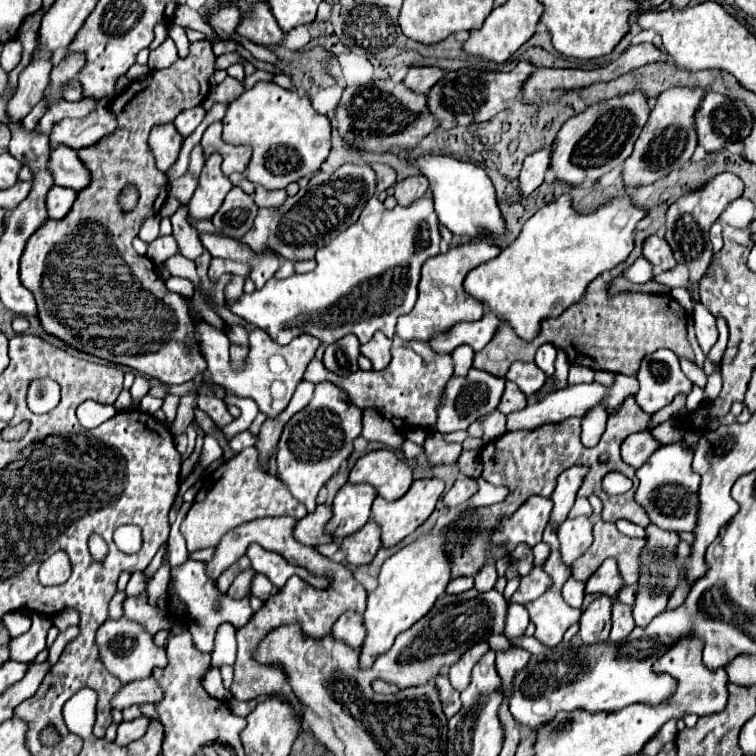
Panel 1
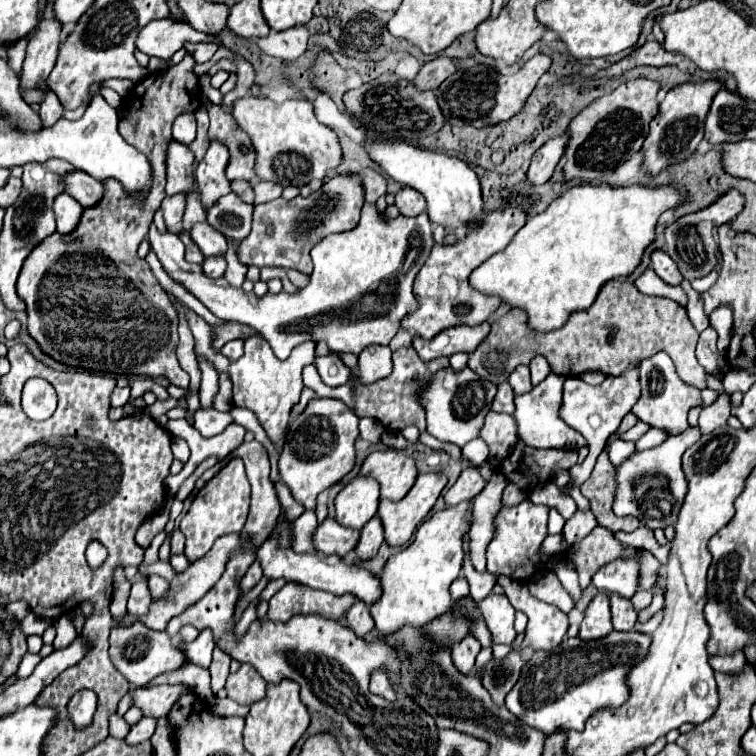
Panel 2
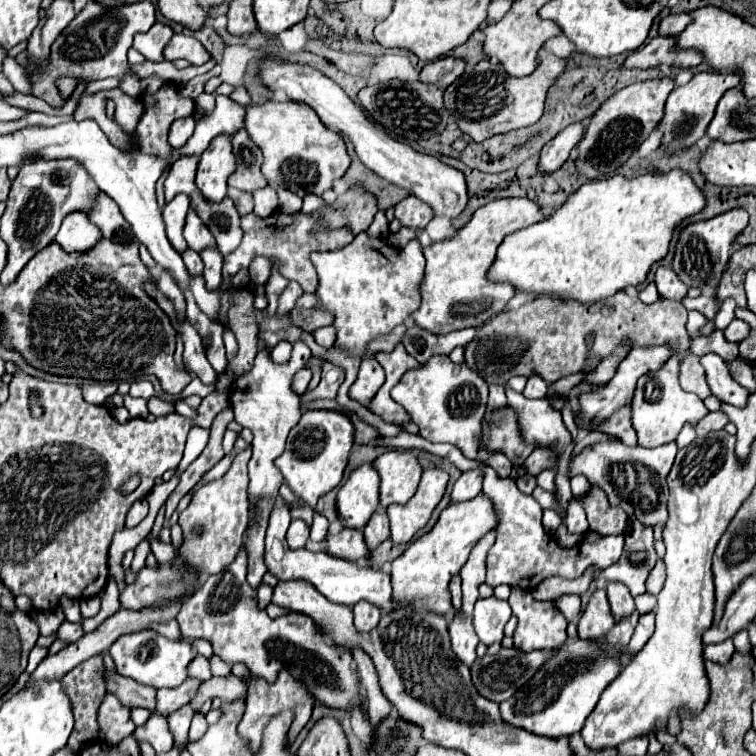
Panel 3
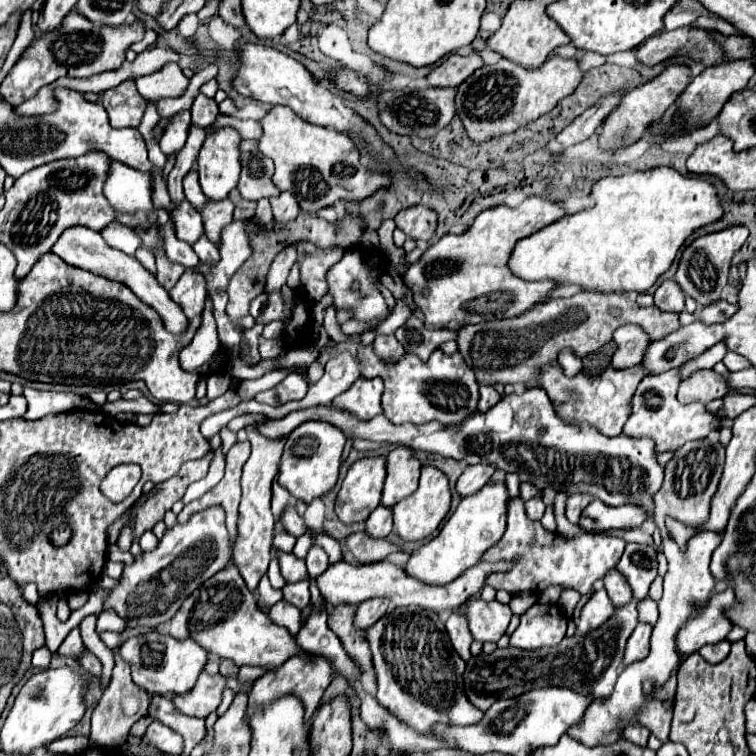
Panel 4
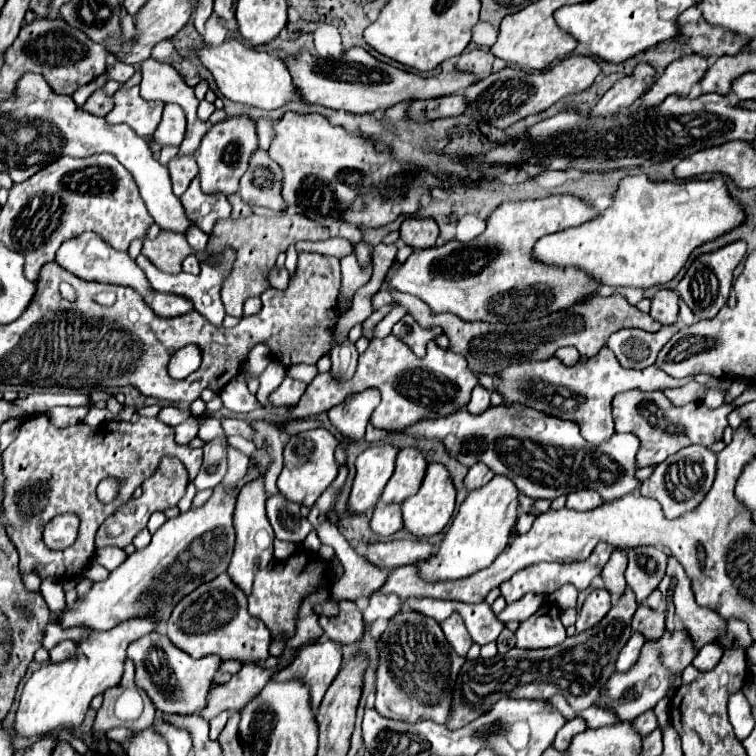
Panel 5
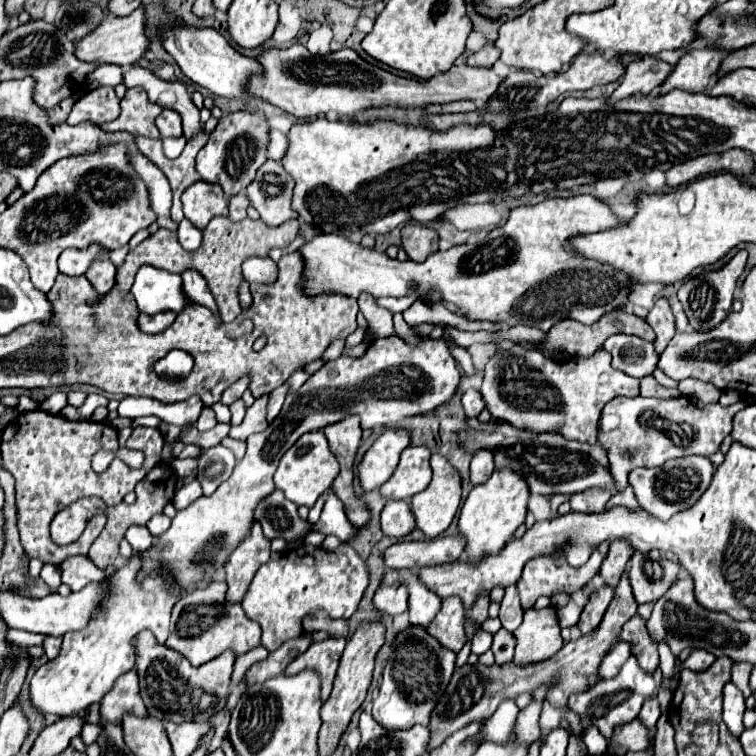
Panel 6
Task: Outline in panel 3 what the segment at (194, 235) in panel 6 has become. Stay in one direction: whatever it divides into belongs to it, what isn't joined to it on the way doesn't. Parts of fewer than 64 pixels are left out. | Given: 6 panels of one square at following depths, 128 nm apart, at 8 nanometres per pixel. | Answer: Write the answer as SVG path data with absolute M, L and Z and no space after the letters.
M204 248L200 252L204 260L204 280L210 290L216 290L222 284L222 254L216 248Z

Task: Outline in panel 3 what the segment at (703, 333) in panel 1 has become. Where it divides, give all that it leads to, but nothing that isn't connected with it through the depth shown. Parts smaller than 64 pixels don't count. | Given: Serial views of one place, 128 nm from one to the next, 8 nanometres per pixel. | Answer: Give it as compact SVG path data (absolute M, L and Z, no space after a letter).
M706 354L700 358L706 373L706 379L710 390L720 402L732 404L736 408L744 408L748 402L750 392L742 388L728 372L726 362L716 354Z

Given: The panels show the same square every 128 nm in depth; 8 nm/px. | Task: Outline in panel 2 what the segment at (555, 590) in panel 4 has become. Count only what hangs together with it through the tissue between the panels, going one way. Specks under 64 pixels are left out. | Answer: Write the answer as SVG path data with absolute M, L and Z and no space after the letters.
M596 526L582 544L574 546L572 550L572 562L578 568L580 576L580 588L588 588L594 572L598 572L604 564L616 558L636 558L636 548L624 548L610 530Z

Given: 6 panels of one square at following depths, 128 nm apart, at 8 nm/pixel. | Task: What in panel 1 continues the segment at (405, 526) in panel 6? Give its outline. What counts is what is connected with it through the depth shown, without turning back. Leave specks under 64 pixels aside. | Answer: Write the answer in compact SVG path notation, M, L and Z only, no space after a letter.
M370 520L364 528L360 528L356 534L342 540L340 548L348 554L346 560L354 566L358 564L370 564L382 546L380 542L380 528L374 520Z

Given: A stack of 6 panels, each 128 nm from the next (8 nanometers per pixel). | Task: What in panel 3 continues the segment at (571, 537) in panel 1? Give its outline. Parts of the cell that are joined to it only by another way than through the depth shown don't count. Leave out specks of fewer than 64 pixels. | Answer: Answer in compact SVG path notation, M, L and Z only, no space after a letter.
M572 500L570 506L568 506L566 526L568 526L568 532L572 532L572 534L584 534L584 532L588 532L586 512L584 512L584 508L582 508L582 504L578 500Z

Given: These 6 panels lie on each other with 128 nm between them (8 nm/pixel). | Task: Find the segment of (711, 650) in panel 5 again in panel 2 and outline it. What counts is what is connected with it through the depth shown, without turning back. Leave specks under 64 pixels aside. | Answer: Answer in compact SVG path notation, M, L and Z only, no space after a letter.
M734 652L734 656L710 656L708 662L716 672L738 674L746 664L746 656L742 652Z

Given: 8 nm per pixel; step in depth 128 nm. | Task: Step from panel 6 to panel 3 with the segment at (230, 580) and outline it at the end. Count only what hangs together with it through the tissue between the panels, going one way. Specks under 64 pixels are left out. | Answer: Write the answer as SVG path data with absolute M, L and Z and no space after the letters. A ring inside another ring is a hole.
M294 308L290 315L292 317L293 325L300 327L307 332L313 332L315 329L332 325L334 321L334 317L331 313L314 308ZM300 340L294 344L292 358L288 364L274 364L270 360L270 354L266 350L260 350L254 362L254 368L240 376L234 386L232 386L232 410L234 410L234 420L242 428L250 428L254 434L252 440L252 458L248 462L248 500L250 500L250 516L254 522L248 524L246 530L246 554L248 554L248 584L252 588L258 588L262 582L262 576L266 572L264 564L264 532L268 526L268 516L270 510L278 498L278 488L282 484L280 470L274 466L274 460L284 452L284 444L288 438L288 432L294 428L294 424L300 420L302 410L300 410L300 396L292 392L290 384L294 374L304 368L304 364L310 360L310 348Z

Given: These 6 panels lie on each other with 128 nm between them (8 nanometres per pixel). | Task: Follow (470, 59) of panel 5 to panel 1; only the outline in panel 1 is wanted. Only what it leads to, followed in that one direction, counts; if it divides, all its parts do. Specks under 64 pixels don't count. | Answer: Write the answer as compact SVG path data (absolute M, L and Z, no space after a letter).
M414 66L404 78L404 84L414 92L426 94L442 76L444 76L444 70L440 66Z

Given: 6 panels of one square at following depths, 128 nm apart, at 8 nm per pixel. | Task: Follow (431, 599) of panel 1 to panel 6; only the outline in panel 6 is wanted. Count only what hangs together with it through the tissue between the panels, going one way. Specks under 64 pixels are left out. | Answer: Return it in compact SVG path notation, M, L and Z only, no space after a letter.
M510 468L496 470L490 480L474 486L468 494L458 520L458 532L468 540L466 556L470 562L478 562L484 554L498 554L500 548L512 540L514 530L524 524L528 514L528 484L522 476L516 476Z

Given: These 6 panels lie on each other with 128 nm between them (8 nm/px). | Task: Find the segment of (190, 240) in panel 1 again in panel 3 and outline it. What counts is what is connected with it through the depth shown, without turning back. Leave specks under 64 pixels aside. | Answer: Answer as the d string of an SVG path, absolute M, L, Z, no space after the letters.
M186 250L182 258L184 258L184 264L186 264L190 276L202 276L204 264L202 264L202 258L198 256L198 252L194 252L194 250Z

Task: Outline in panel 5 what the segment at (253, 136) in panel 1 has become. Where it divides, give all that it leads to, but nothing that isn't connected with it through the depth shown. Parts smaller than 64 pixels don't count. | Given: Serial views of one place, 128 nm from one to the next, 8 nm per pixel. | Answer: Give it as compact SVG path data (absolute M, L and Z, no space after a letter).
M286 112L284 118L274 126L276 138L272 140L272 146L268 154L284 172L282 180L282 196L286 204L310 220L330 228L332 224L338 224L340 220L354 224L354 226L366 226L366 228L380 228L390 222L394 222L398 216L414 216L420 210L420 200L424 194L430 194L434 188L446 188L450 180L454 180L456 174L446 172L444 176L434 174L428 168L420 168L414 164L408 164L404 170L404 164L400 164L388 148L376 148L376 142L354 132L346 132L342 126L332 126L328 118L320 114L294 114Z

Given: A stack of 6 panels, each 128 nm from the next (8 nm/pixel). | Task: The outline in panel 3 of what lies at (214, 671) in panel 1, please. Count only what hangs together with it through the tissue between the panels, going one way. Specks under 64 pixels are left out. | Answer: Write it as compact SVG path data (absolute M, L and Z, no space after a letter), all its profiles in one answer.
M196 656L190 664L190 670L188 670L190 678L198 678L198 680L208 680L212 678L212 672L210 672L210 662L204 658L204 656Z

